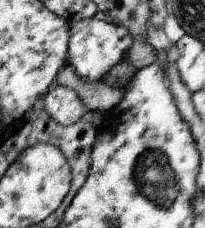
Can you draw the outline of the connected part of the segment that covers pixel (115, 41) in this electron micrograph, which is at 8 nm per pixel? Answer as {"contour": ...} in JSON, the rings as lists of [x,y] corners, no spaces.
{"contour":[[[85,18],[70,28],[68,61],[75,73],[89,81],[105,82],[102,77],[109,69],[122,67],[126,51],[130,50],[134,39],[126,27],[93,18]]]}

